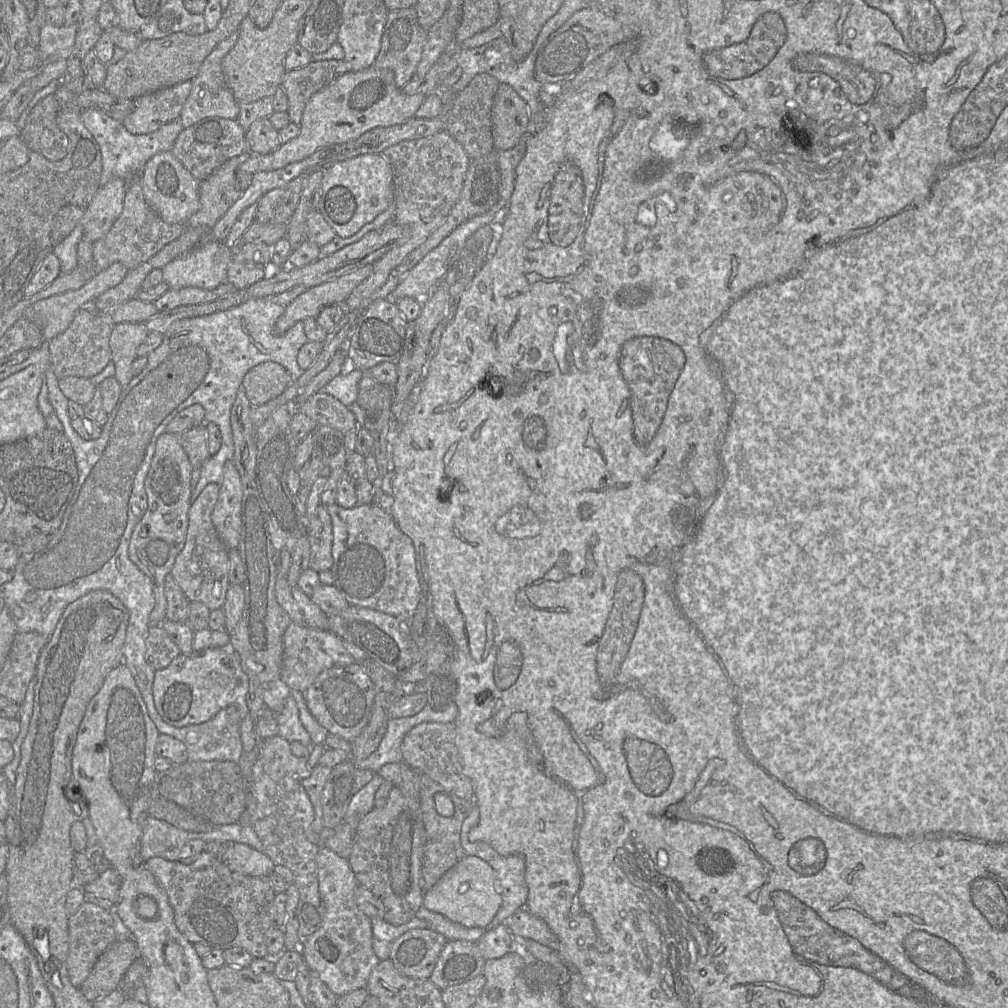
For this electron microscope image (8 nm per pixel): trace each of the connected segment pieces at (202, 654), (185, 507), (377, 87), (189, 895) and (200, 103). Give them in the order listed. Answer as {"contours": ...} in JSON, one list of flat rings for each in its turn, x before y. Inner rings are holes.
{"contours":[[[226,647,181,653,166,668,155,671,152,690,156,710,167,724,174,727,201,724,212,719,221,709,237,704,241,715,243,751,250,752,259,738,246,703,248,688,249,678,242,669,240,656]],[[162,433,156,441,155,453,144,482,147,510,135,526,129,544,130,560,147,575,154,592,155,606,149,616,150,627,161,626,166,620,165,578,171,573,176,557,186,542,192,470,189,458,179,442,179,436]],[[372,67,345,73,311,96,303,111,300,133,296,138,280,144,276,151,266,155,248,151,248,157,240,168,251,174,284,168,307,158,320,148,346,143,371,129,393,126,413,118,425,100,424,95,404,93,402,88,396,86,390,70]],[[207,843,203,852,191,864,153,857,145,861,145,867,165,890,174,912,174,922,184,937,194,943,208,945,212,949,226,950,241,947,254,958,268,957,266,932,275,924,274,891,268,876,246,876,233,872,222,861,227,843]],[[238,29,221,41,202,62,197,75,192,80,192,89,180,117,184,128,188,128,207,117,220,117,237,120,239,105,229,88,222,71,222,60,233,48,239,38]]]}

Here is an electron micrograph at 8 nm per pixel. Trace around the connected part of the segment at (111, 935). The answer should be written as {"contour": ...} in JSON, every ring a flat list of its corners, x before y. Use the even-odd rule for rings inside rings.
{"contour":[[84,900,77,912,68,919,68,933,69,951,66,966,71,984,79,988,98,958,116,941,114,921,109,911]]}

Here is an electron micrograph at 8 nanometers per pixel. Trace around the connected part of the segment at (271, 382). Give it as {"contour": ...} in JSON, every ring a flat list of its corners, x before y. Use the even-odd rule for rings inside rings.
{"contour":[[264,362,245,374,242,389,253,408,277,398,292,383,289,372,283,366,275,362]]}

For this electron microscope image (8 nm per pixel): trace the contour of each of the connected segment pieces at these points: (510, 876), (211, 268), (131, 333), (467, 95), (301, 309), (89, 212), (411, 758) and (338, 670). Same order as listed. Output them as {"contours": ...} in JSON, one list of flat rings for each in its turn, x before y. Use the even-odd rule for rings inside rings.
{"contours":[[[473,806,471,813,464,820,461,830,461,847,465,857,476,856,485,862,487,862,494,870,495,875,495,889,500,894,502,903,501,906,493,918,491,923,487,926,488,931,493,926,505,924,516,912,525,906,528,897,528,887,525,881,525,859,520,854,502,856,498,854,490,845,485,842,472,842,469,840,468,834,471,828,475,827,479,822,479,809]],[[200,241,162,268,163,281,170,289,214,289,227,282,232,256,223,242]],[[123,322,113,325,109,340,111,361,115,366,114,378,122,388,132,379,132,363,137,358,136,351,148,335,144,323]],[[488,73,476,75,461,91,454,93,453,104,447,112,444,130,462,145,471,160,491,153,494,148,492,135,492,105,500,83]],[[366,264,336,279,308,288,294,299,275,324,275,334,283,335,297,322,305,318,316,318,321,310,332,304,340,305,351,292,370,276,372,264]],[[115,177,98,188,80,221,87,240,94,243,109,232,122,213,126,187,123,179]],[[420,723,404,737,402,762,406,763,417,774,426,774,440,784,444,791,459,798,473,801,471,780,463,772,462,759,456,746,456,726,452,723]],[[361,663,334,666,324,670,303,692,306,705,329,734,338,735,352,742,368,725,375,699,373,683]]]}

